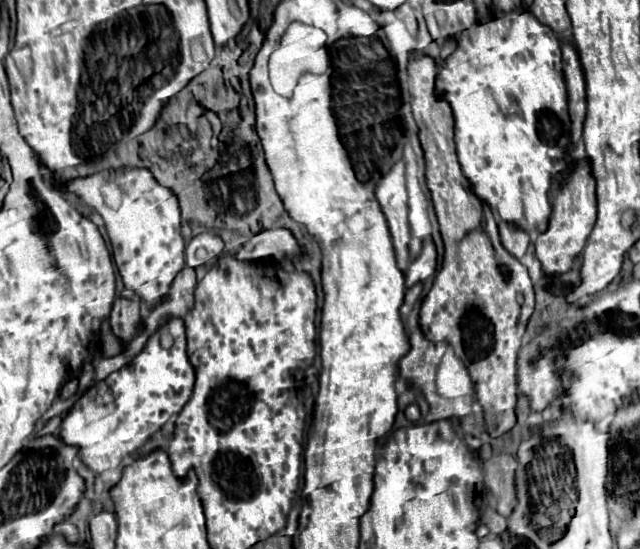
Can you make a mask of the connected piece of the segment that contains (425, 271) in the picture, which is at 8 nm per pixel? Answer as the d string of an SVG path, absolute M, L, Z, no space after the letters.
M425 241L421 255L405 271L405 285L407 285L407 289L417 285L417 283L423 283L425 279L429 279L435 273L435 267L437 267L435 245L431 241Z

